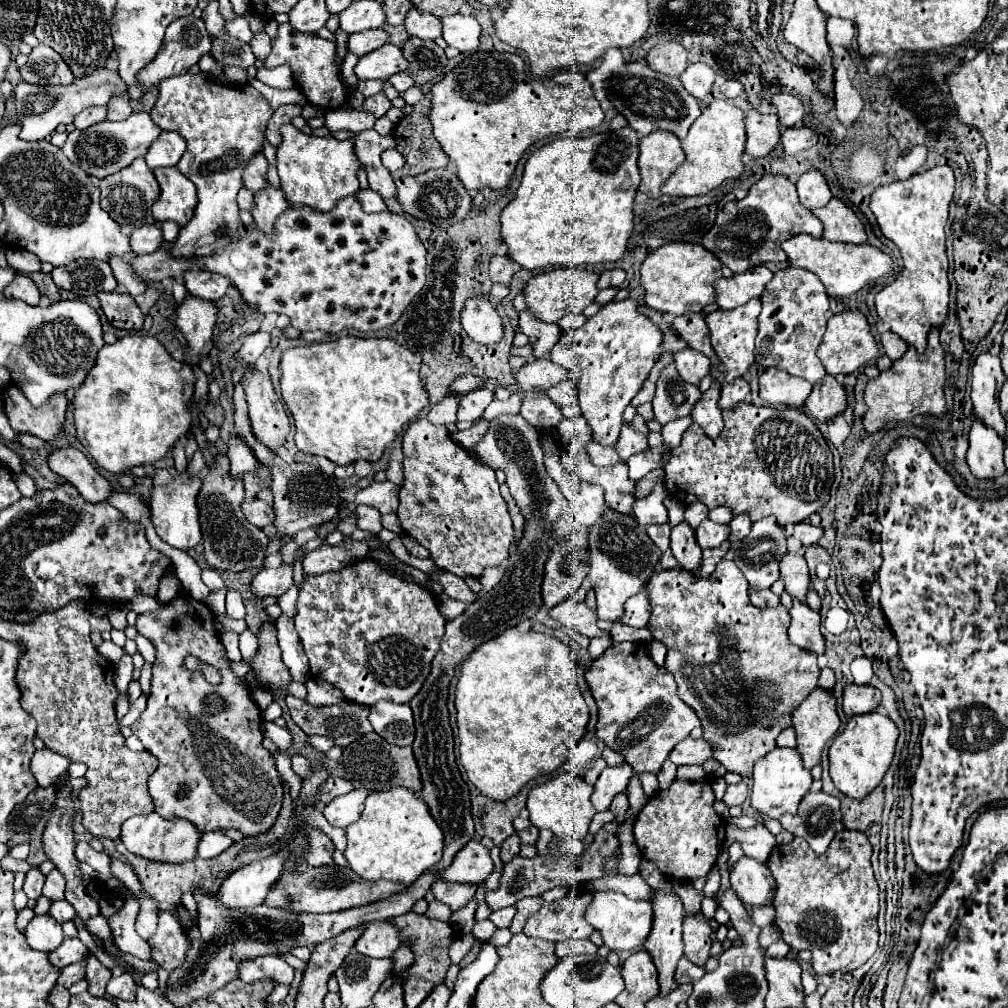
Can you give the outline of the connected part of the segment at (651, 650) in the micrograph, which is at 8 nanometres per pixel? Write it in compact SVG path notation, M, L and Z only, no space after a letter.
M653 640L650 642L650 645L648 644L648 654L650 654L650 657L655 662L657 666L663 667L665 664L665 657L667 654L667 648L664 644L662 644L659 641Z

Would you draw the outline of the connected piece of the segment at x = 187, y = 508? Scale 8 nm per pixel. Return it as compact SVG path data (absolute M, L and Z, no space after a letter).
M174 474L172 482L166 486L158 486L152 490L150 496L150 508L152 508L152 522L156 526L156 534L170 546L180 550L194 548L202 534L200 534L200 522L198 522L198 508L196 508L196 496L202 486L202 480L192 478L188 480L188 474Z

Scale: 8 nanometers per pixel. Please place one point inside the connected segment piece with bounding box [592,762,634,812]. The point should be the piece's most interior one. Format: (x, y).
(614, 779)

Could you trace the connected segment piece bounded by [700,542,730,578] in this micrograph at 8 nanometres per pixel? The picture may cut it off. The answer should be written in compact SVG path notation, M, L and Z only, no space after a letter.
M724 542L722 546L712 548L712 550L704 550L702 564L700 564L700 576L702 576L702 578L708 578L708 576L714 572L716 564L724 558L724 554L728 552L728 548L730 548L730 542Z

